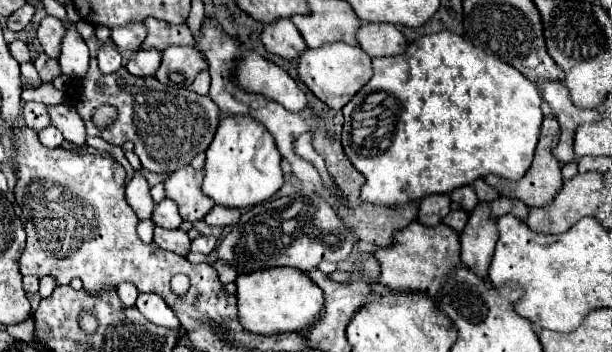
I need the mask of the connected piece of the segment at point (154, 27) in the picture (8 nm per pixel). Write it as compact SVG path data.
M148 17L144 21L146 29L148 29L148 37L142 43L142 49L160 49L164 51L168 45L196 45L188 25L172 25L154 17Z

